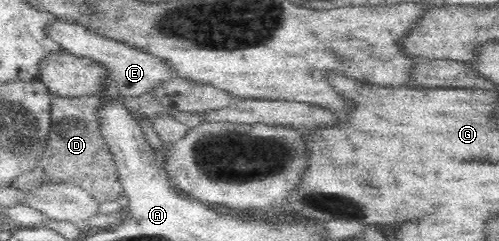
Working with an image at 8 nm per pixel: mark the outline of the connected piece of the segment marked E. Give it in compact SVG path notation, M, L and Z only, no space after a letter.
M60 19L59 22L53 24L51 35L54 40L64 46L64 50L67 53L92 58L106 66L111 82L114 85L114 90L119 96L142 96L162 85L173 76L168 64L163 59L149 55L139 48L131 48L128 44L121 44L119 41L99 36L99 33L92 33L90 30L83 28L83 25L71 24Z

